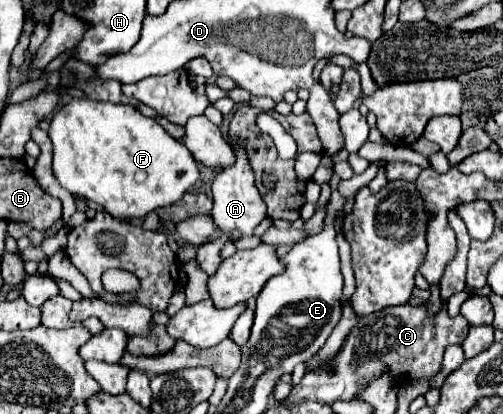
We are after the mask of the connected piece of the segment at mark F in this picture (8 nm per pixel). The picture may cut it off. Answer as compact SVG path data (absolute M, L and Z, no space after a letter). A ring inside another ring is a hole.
M72 99L54 115L48 135L54 145L52 169L58 183L72 195L96 201L120 223L132 223L158 207L174 205L200 177L186 145L130 105Z

